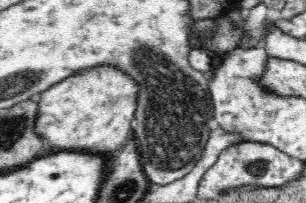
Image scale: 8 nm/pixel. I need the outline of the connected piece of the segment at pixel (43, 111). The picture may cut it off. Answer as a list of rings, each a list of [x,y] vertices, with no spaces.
[[[100,64],[86,70],[77,71],[56,83],[47,91],[38,95],[38,119],[36,130],[46,139],[51,151],[76,150],[82,152],[100,152],[100,154],[113,155],[125,145],[124,141],[132,136],[132,123],[134,113],[138,107],[138,97],[141,87],[124,68],[114,64]]]

